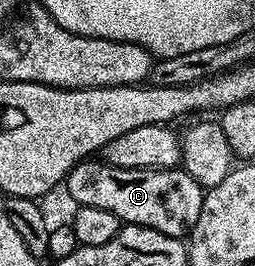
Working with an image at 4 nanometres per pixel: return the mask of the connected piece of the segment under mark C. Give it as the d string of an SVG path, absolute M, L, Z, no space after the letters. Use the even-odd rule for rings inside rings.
M85 161L78 163L76 168L68 174L66 188L73 204L94 209L106 209L106 213L114 213L121 224L133 223L139 227L149 227L163 235L175 239L187 236L190 228L196 224L198 213L204 204L205 188L201 187L194 177L190 177L183 169L126 169L125 167L111 167L106 162Z

